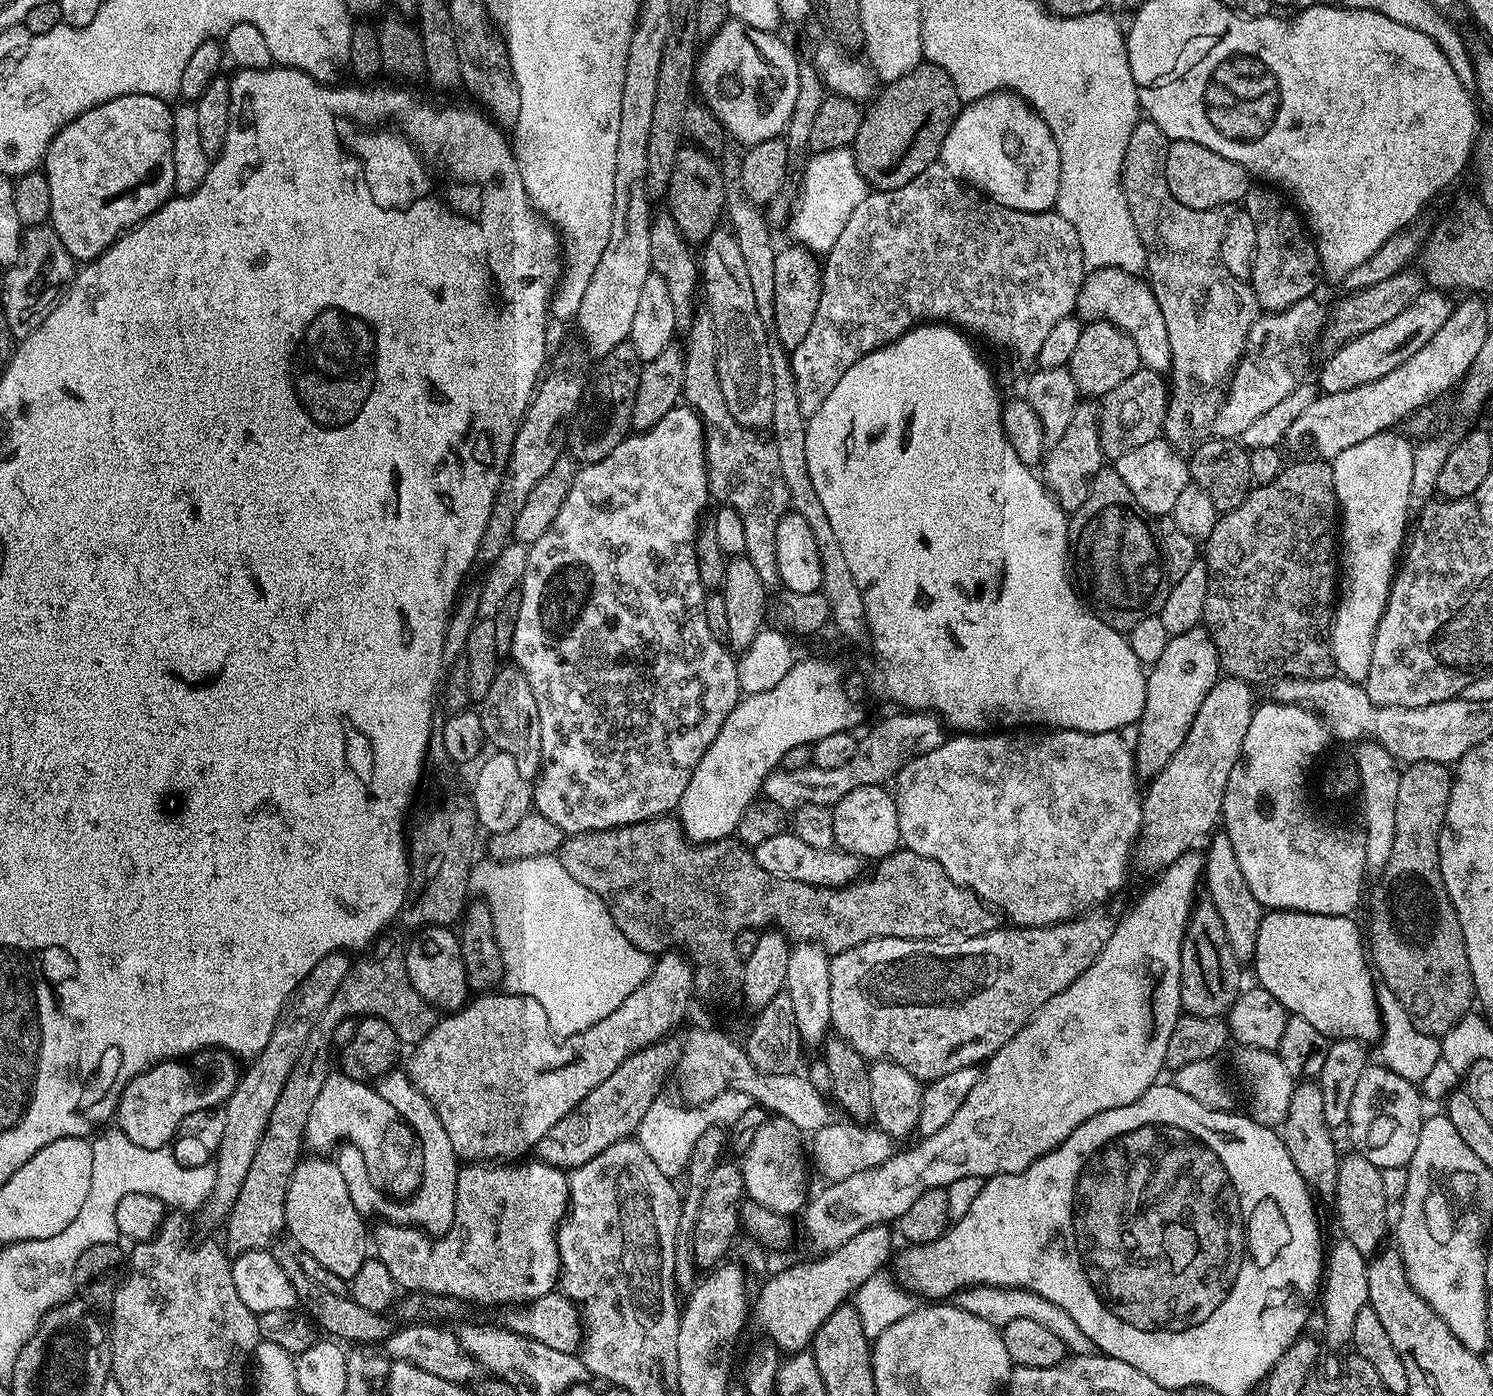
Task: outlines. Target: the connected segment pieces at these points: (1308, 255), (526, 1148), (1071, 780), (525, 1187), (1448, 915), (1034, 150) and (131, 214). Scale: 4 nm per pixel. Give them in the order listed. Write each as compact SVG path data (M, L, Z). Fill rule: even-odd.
M1250 190L1244 196L1242 210L1254 218L1256 231L1256 254L1250 287L1261 309L1283 310L1316 292L1316 279L1322 276L1322 261L1297 209L1287 208L1275 196L1277 193L1272 192Z
M673 951L663 953L655 961L652 973L642 982L642 986L638 986L638 990L634 990L634 994L630 994L630 998L626 998L622 1002L622 1006L618 1006L618 1010L614 1010L614 1014L602 1018L602 1022L598 1022L585 1032L576 1032L573 1036L565 1036L563 1039L558 1038L553 1032L550 1022L546 1018L546 1010L542 1010L542 1002L534 1002L534 998L529 996L492 995L496 994L477 995L475 998L469 999L460 1011L437 1019L430 1034L426 1034L426 1038L422 1038L422 1042L411 1049L412 1057L408 1060L408 1068L406 1067L408 1083L415 1086L432 1103L446 1130L446 1135L450 1137L450 1146L454 1146L457 1157L464 1162L516 1162L519 1161L516 1160L519 1156L524 1156L527 1152L531 1153L540 1143L541 1138L558 1122L562 1122L562 1118L566 1118L566 1114L570 1114L579 1106L582 1098L586 1098L586 1094L590 1094L590 1090L594 1090L602 1082L606 1082L606 1078L610 1078L610 1074L614 1074L614 1070L618 1070L618 1066L622 1066L626 1057L633 1056L638 1050L665 1039L671 1033L668 1032L671 1028L676 1028L683 1022L684 1015L688 1012L688 1003L694 1000L694 968L683 955L676 955Z
M1062 728L1062 729L1059 729L1059 730L1024 730L1024 731L1028 731L1028 732L1020 732L1020 733L1018 733L1018 734L1017 734L1017 736L996 736L996 735L1000 735L1000 734L964 734L964 735L961 735L961 736L960 736L960 737L959 737L959 738L956 738L956 739L960 739L960 740L952 740L952 738L948 738L948 739L945 739L945 741L944 741L944 744L942 744L942 745L940 745L940 746L938 746L938 748L937 748L937 749L936 749L936 750L932 750L932 751L931 751L931 752L929 752L929 753L928 753L928 754L922 754L922 756L921 756L921 757L916 757L916 758L914 758L914 759L913 759L913 760L912 760L912 761L910 761L910 762L909 762L909 763L908 763L908 764L907 764L907 765L905 765L905 767L904 767L904 768L903 768L903 769L901 769L901 771L900 771L900 772L899 772L899 773L897 773L897 774L896 774L896 775L895 775L895 777L894 777L894 784L896 784L896 788L895 788L895 787L894 787L894 795L895 795L895 798L896 798L896 809L897 809L897 810L898 810L898 830L899 830L899 831L900 831L900 842L901 842L901 845L903 845L903 847L904 847L904 848L905 848L905 849L908 849L908 850L910 850L910 851L916 851L916 852L917 852L917 853L918 853L918 854L920 854L920 855L925 855L925 856L926 856L926 858L930 858L930 859L934 859L934 861L936 861L936 862L938 862L938 864L939 864L939 865L940 865L940 866L942 866L942 868L943 868L943 870L944 870L944 871L945 871L945 873L946 873L946 874L947 874L947 875L948 875L948 876L949 876L949 877L950 877L950 879L952 879L952 880L953 880L953 881L954 881L954 883L956 883L956 884L958 884L958 885L960 885L960 886L961 886L961 887L963 887L963 888L968 888L968 889L969 889L969 890L970 890L970 891L974 891L974 892L976 892L976 893L977 893L977 895L978 895L978 896L979 896L979 897L980 897L980 898L981 898L981 899L982 899L982 900L983 900L983 901L986 901L986 902L987 902L987 903L988 903L988 904L989 904L989 905L992 905L992 906L995 906L995 907L996 907L996 908L997 908L997 909L1000 909L1000 908L1002 908L1002 909L1003 909L1003 910L1004 910L1004 912L1005 912L1005 914L1006 914L1006 915L1008 915L1008 916L1009 916L1009 918L1010 918L1010 919L1012 919L1012 920L1009 920L1009 921L1011 921L1011 923L1012 923L1012 924L1013 924L1013 925L1016 925L1016 926L1019 926L1019 927L1021 927L1021 928L1046 928L1046 927L1049 927L1049 926L1053 926L1053 925L1056 925L1056 924L1062 924L1062 923L1064 923L1064 921L1065 921L1065 920L1075 920L1075 919L1076 919L1076 917L1077 917L1077 916L1079 916L1079 915L1081 915L1081 914L1084 914L1084 913L1087 913L1087 912L1088 912L1088 911L1089 911L1089 910L1092 910L1092 909L1095 909L1095 908L1096 908L1096 907L1097 907L1097 906L1100 906L1100 905L1096 905L1096 906L1095 906L1095 904L1100 904L1100 903L1102 903L1102 902L1103 902L1103 900L1104 900L1104 899L1106 899L1106 898L1107 898L1107 896L1108 896L1108 895L1110 895L1110 894L1111 894L1111 892L1116 892L1116 891L1118 891L1118 890L1119 890L1119 888L1120 888L1120 887L1122 887L1122 886L1123 886L1123 884L1124 884L1124 875L1126 875L1126 874L1127 874L1127 872L1128 872L1128 855L1130 855L1130 854L1131 854L1131 852L1132 852L1132 855L1133 855L1133 852L1134 852L1134 845L1135 845L1135 844L1136 844L1136 843L1137 843L1137 840L1138 840L1138 837L1139 837L1139 834L1140 834L1140 826L1141 826L1141 824L1143 824L1143 823L1144 823L1144 806L1143 806L1143 803L1142 803L1142 792L1141 792L1141 789L1140 789L1140 792L1139 792L1139 790L1138 790L1138 789L1136 789L1136 783L1138 783L1138 777L1137 777L1137 775L1136 775L1136 762L1135 762L1135 759L1134 759L1134 752L1133 752L1133 749L1132 749L1132 748L1131 748L1131 747L1130 747L1130 744L1129 744L1129 741L1128 741L1128 744L1127 744L1127 742L1126 742L1126 741L1124 741L1124 740L1123 740L1123 738L1122 738L1122 737L1123 737L1123 735L1121 735L1121 733L1120 733L1120 732L1079 732L1079 731L1078 731L1078 730L1070 730L1070 729L1069 729L1069 728Z
M535 1162L528 1164L525 1168L520 1166L464 1166L456 1173L456 1213L452 1229L445 1236L433 1239L433 1237L423 1233L419 1228L409 1228L398 1224L381 1223L380 1229L374 1232L374 1256L381 1260L390 1270L390 1278L401 1289L409 1293L432 1293L434 1295L452 1296L459 1302L469 1300L472 1304L504 1304L503 1306L526 1305L529 1301L542 1298L548 1292L553 1291L552 1284L561 1279L562 1269L560 1266L560 1250L556 1244L556 1235L561 1224L566 1219L566 1213L570 1208L570 1197L568 1195L568 1176L565 1169L553 1168L551 1164Z
M1418 762L1417 764L1407 765L1400 773L1400 781L1398 782L1398 802L1397 802L1397 832L1396 839L1398 841L1397 844L1393 846L1393 854L1392 857L1389 858L1389 862L1385 865L1383 871L1379 873L1378 878L1380 881L1376 884L1376 893L1372 896L1372 944L1370 940L1370 960L1374 965L1375 971L1378 973L1380 971L1380 976L1385 980L1383 982L1386 985L1386 988L1393 992L1394 995L1401 1001L1401 1003L1408 1009L1409 1015L1415 1021L1416 1027L1419 1028L1424 1033L1431 1034L1443 1034L1448 1032L1449 1030L1456 1025L1459 1020L1462 1019L1463 1016L1469 1015L1470 1009L1468 1008L1471 1004L1474 1004L1474 989L1472 986L1472 971L1470 970L1470 962L1468 961L1468 955L1466 954L1466 946L1464 945L1464 935L1462 934L1462 930L1460 929L1460 923L1458 922L1458 914L1454 910L1454 906L1452 905L1452 899L1448 897L1448 891L1446 890L1446 886L1444 885L1444 879L1442 878L1442 874L1440 873L1440 842L1442 839L1442 829L1446 824L1446 817L1448 815L1448 799L1450 798L1450 794L1452 793L1452 782L1454 776L1450 771L1449 765L1447 764L1439 764L1438 762Z
M1001 90L973 99L961 107L950 130L956 130L956 140L964 142L962 148L966 148L966 154L976 152L976 160L982 158L978 154L980 146L988 146L988 168L982 168L982 172L1014 172L1012 184L1022 184L1022 206L1016 206L1016 210L1046 212L1055 209L1060 181L1060 151L1046 122L1024 97L1011 90ZM1016 172L1022 172L1022 178L1018 178Z
M130 94L86 110L78 118L68 121L50 142L42 165L50 186L48 219L62 246L66 246L76 261L96 259L129 228L135 228L167 200L173 199L172 114L169 101L146 94Z

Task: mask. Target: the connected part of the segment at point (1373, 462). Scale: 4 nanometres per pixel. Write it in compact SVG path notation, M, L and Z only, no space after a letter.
M1396 430L1379 432L1374 438L1366 438L1366 442L1358 442L1358 446L1350 446L1350 450L1342 450L1342 454L1331 461L1336 502L1342 513L1342 547L1338 552L1342 587L1332 617L1332 663L1340 676L1355 682L1362 682L1368 677L1378 622L1388 605L1388 595L1398 571L1398 557L1405 547L1406 533L1409 531L1408 500L1413 495L1411 475L1414 474L1414 444L1398 433Z

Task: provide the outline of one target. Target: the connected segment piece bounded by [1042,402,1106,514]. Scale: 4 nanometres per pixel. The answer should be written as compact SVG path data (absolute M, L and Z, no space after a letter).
M1088 402L1077 403L1076 415L1072 417L1064 432L1059 433L1055 437L1056 445L1047 449L1046 455L1042 461L1042 469L1044 468L1044 476L1042 472L1042 480L1049 492L1052 493L1057 504L1064 509L1065 513L1071 514L1082 506L1082 502L1086 502L1092 479L1096 473L1100 471L1105 463L1103 450L1100 448L1101 425L1091 420L1088 415L1091 414L1092 408Z

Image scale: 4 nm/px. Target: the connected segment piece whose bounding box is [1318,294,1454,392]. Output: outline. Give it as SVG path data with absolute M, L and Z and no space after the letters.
M1419 295L1404 307L1395 318L1390 318L1386 326L1378 326L1378 330L1362 332L1359 336L1353 336L1339 345L1340 348L1324 364L1320 372L1318 384L1324 392L1341 392L1342 390L1354 390L1366 386L1370 382L1378 382L1378 378L1386 378L1390 370L1402 366L1406 358L1418 354L1442 325L1446 318L1450 318L1454 300L1441 295Z

